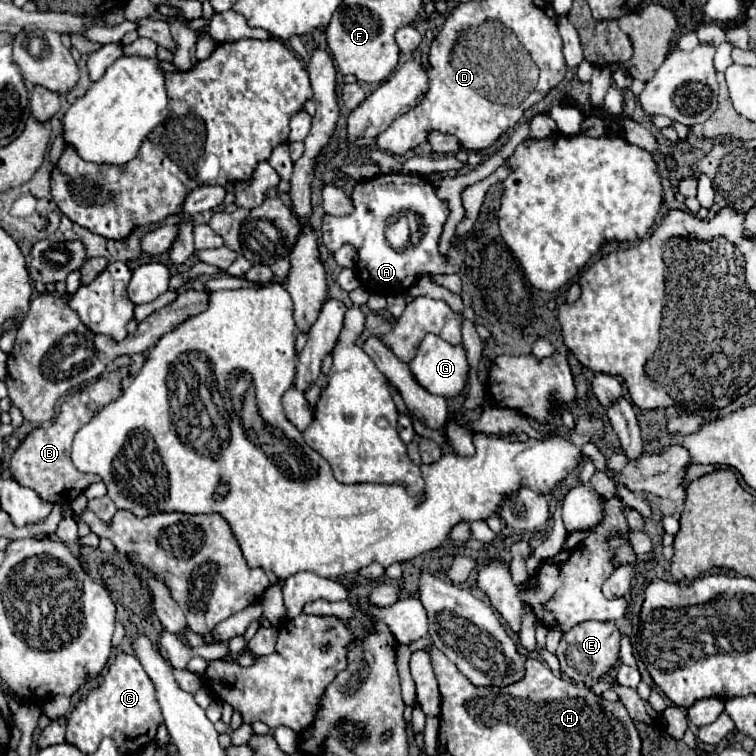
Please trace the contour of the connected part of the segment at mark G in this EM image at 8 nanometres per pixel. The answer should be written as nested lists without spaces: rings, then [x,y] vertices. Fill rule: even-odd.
[[[427,333],[421,341],[421,345],[417,347],[417,355],[409,361],[409,369],[415,377],[415,381],[427,389],[433,395],[441,395],[445,399],[449,397],[457,397],[457,393],[461,393],[465,389],[467,377],[469,377],[469,361],[467,361],[467,351],[463,345],[451,345],[447,341],[443,341],[441,337]]]

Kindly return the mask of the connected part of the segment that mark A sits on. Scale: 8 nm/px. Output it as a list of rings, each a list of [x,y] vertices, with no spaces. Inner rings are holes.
[[[389,173],[389,175],[377,175],[377,177],[373,177],[373,179],[369,179],[369,181],[357,181],[355,183],[355,187],[353,187],[353,193],[351,193],[351,201],[353,201],[353,213],[349,213],[349,215],[343,215],[343,217],[336,217],[332,215],[324,215],[323,224],[322,224],[322,242],[329,249],[331,253],[334,253],[345,243],[349,243],[349,245],[353,245],[355,249],[357,249],[357,253],[359,253],[359,259],[357,259],[357,273],[359,273],[359,279],[361,279],[361,285],[369,291],[369,293],[379,293],[379,295],[397,295],[397,293],[401,293],[401,291],[407,291],[421,275],[425,275],[425,273],[457,273],[459,271],[459,267],[461,267],[461,263],[463,263],[463,247],[453,247],[451,249],[451,253],[449,253],[449,259],[445,259],[445,257],[441,257],[439,255],[439,237],[441,237],[441,233],[443,233],[443,225],[445,225],[445,221],[447,221],[447,217],[449,217],[449,207],[447,207],[447,201],[443,201],[443,199],[439,199],[437,195],[435,195],[435,191],[433,191],[433,183],[431,181],[427,181],[427,179],[423,179],[423,177],[411,177],[411,175],[403,175],[403,173]],[[397,213],[401,213],[401,215],[405,215],[407,219],[409,219],[409,227],[411,227],[411,239],[409,239],[409,245],[405,247],[405,249],[399,249],[399,251],[395,251],[389,243],[387,243],[387,239],[385,239],[385,227],[387,227],[387,223],[389,223],[389,217],[391,215],[397,215]]]

